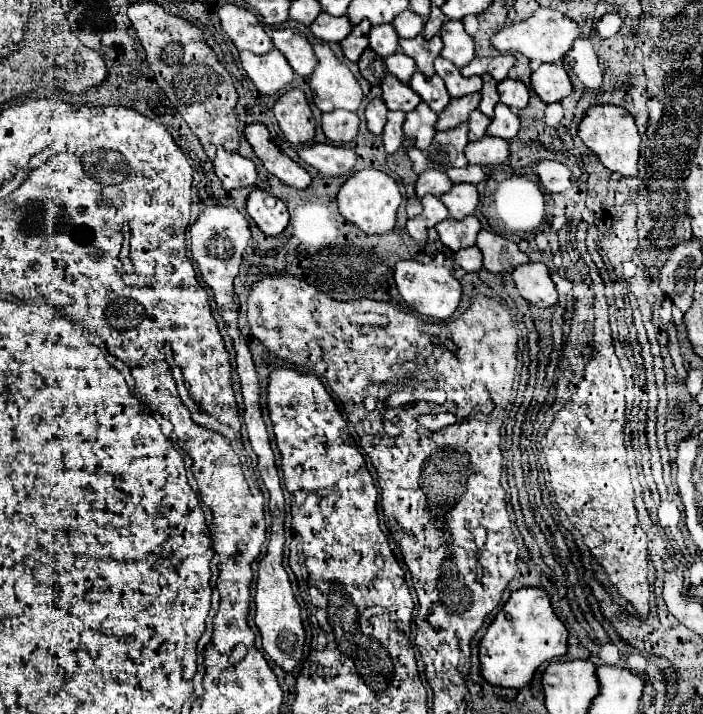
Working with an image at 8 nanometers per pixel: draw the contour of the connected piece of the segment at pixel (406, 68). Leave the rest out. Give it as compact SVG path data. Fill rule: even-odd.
M402 52L386 56L384 64L386 64L388 72L394 74L402 84L408 84L410 82L410 74L414 74L414 70L416 70L414 62L410 62L410 58L406 58L406 54L402 54Z

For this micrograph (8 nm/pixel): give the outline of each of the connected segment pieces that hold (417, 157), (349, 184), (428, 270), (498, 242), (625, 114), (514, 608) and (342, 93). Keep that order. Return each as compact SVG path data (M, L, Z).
M464 122L462 126L436 132L434 142L426 150L408 148L406 154L412 160L412 168L416 174L422 174L428 168L446 172L448 168L460 168L468 164L464 158L466 144L468 144L468 126Z
M358 170L356 174L352 174L338 190L336 194L338 200L338 210L340 214L352 222L354 226L358 226L362 232L366 234L386 234L394 228L396 224L396 210L402 202L398 184L394 182L394 178L390 178L388 174L380 172L380 170Z
M400 260L394 270L394 282L396 288L402 296L402 300L416 312L436 318L436 320L446 320L454 314L454 310L460 304L462 296L462 286L454 278L452 270L444 264L422 264L418 260Z
M480 230L476 246L484 254L482 266L494 274L512 272L516 266L528 262L528 256L524 252L520 252L520 248L514 240L486 232L486 230Z
M596 104L590 106L582 118L582 122L578 124L578 136L582 138L582 142L600 158L600 162L612 170L618 172L622 176L634 176L638 174L638 146L640 146L640 136L636 132L636 124L632 114L622 108L622 106L614 106L614 104Z
M520 588L510 594L480 640L480 676L492 686L524 688L542 662L566 654L566 638L568 630L554 614L548 594L542 588Z
M316 44L314 54L318 56L318 66L310 76L314 104L322 112L332 112L338 108L356 112L362 102L362 88L354 74L334 56L328 44Z

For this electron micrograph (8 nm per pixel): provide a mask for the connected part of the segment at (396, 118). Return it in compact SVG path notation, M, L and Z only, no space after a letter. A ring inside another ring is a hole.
M400 110L396 112L388 112L388 122L384 126L384 132L382 132L382 144L384 144L384 150L388 154L394 154L400 144L402 144L402 122L404 122L406 114L402 114Z

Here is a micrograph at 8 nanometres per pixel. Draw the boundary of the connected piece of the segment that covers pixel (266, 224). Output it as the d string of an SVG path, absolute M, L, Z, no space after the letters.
M254 190L248 196L246 212L256 222L256 226L268 236L278 236L290 220L286 204L266 190Z

